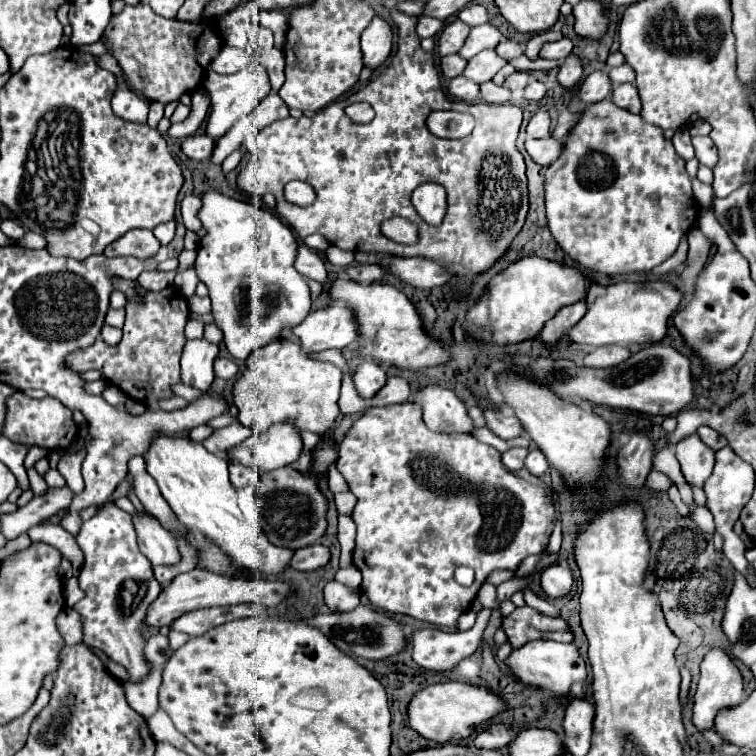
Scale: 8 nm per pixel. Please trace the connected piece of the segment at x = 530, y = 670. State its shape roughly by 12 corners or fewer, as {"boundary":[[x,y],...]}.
{"boundary":[[529,641],[511,651],[511,675],[567,695],[585,681],[573,643]]}

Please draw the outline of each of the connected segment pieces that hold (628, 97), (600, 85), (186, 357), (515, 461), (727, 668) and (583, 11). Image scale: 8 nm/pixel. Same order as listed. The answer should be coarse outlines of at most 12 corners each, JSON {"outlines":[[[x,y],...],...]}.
{"outlines":[[[633,83],[615,87],[611,101],[631,113],[641,111]],[[595,71],[583,81],[579,99],[599,103],[613,91],[605,71]],[[187,341],[181,383],[209,391],[217,345]],[[511,447],[503,453],[503,463],[509,471],[521,469],[525,447]],[[729,655],[701,661],[693,725],[715,729],[721,709],[743,701],[743,677]],[[595,1],[573,7],[575,33],[599,41],[609,29],[605,9]]]}

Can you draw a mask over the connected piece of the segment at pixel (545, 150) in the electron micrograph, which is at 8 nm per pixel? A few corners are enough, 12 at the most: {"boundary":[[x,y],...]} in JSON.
{"boundary":[[555,137],[527,139],[527,153],[541,165],[561,155],[563,141]]}

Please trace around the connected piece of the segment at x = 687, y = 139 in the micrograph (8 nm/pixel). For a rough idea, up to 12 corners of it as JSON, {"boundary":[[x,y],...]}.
{"boundary":[[687,129],[673,135],[675,151],[686,161],[695,157]]}

